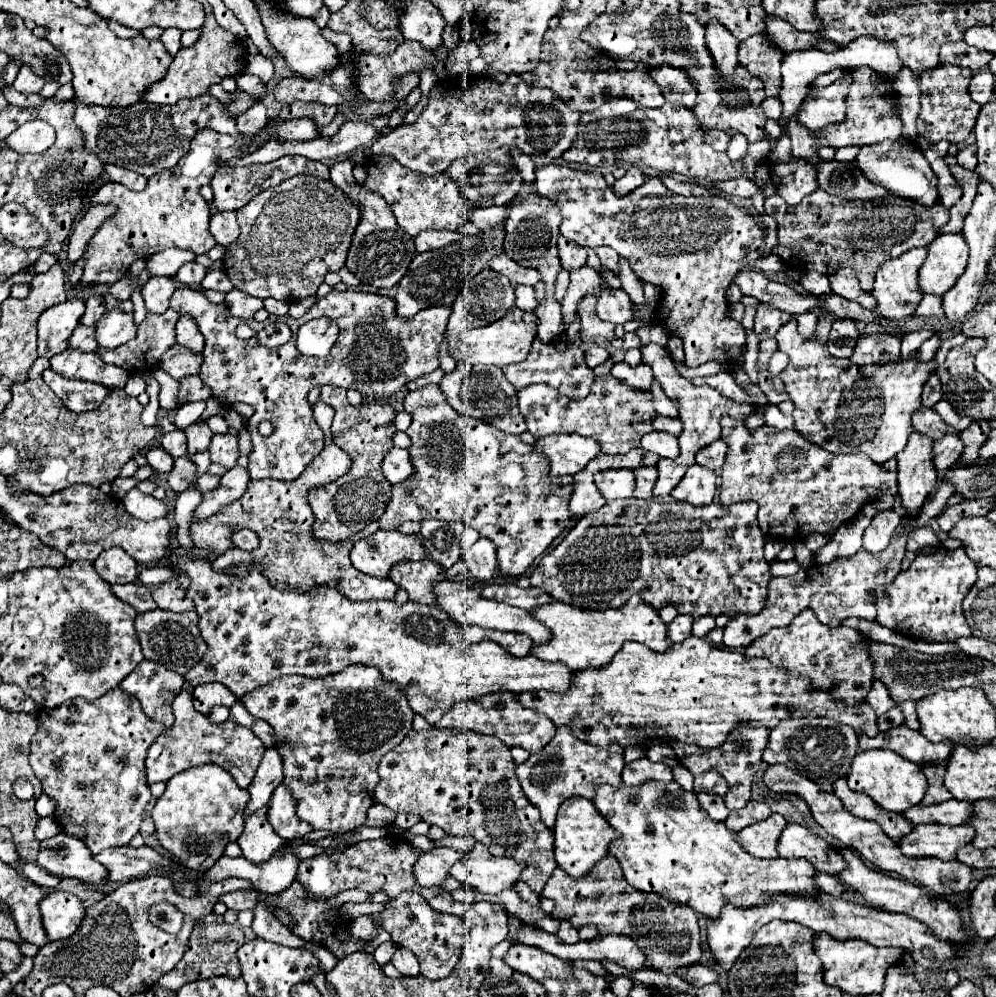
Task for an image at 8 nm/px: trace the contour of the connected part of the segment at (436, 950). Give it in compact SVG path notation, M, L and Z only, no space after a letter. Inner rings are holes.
M403 891L395 899L389 899L385 903L385 909L373 915L373 921L379 923L391 935L391 941L397 947L405 947L417 957L421 965L421 975L431 981L445 979L451 975L461 955L461 947L463 943L467 943L469 935L469 927L463 923L463 919L431 909L429 903L417 891Z

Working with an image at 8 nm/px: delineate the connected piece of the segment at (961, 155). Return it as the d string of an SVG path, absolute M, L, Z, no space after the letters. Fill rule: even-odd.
M963 145L963 147L959 147L955 159L957 159L959 165L963 165L963 167L967 167L967 169L975 169L975 165L977 165L975 145Z

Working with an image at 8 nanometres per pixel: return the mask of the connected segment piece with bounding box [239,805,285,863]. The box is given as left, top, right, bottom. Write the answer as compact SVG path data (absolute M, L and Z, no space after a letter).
M265 805L257 809L251 817L247 817L243 839L239 839L243 857L253 863L265 863L279 847L285 845L285 839L281 839L269 825L267 811L269 807Z

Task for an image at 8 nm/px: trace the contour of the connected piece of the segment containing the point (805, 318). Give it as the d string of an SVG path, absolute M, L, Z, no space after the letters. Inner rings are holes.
M807 311L797 315L797 323L799 323L799 333L803 337L813 337L815 335L815 327L817 327L817 315Z

